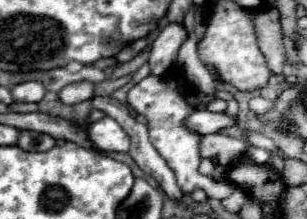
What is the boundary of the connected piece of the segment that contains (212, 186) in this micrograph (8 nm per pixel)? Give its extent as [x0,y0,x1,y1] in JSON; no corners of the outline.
[128,75,234,199]

